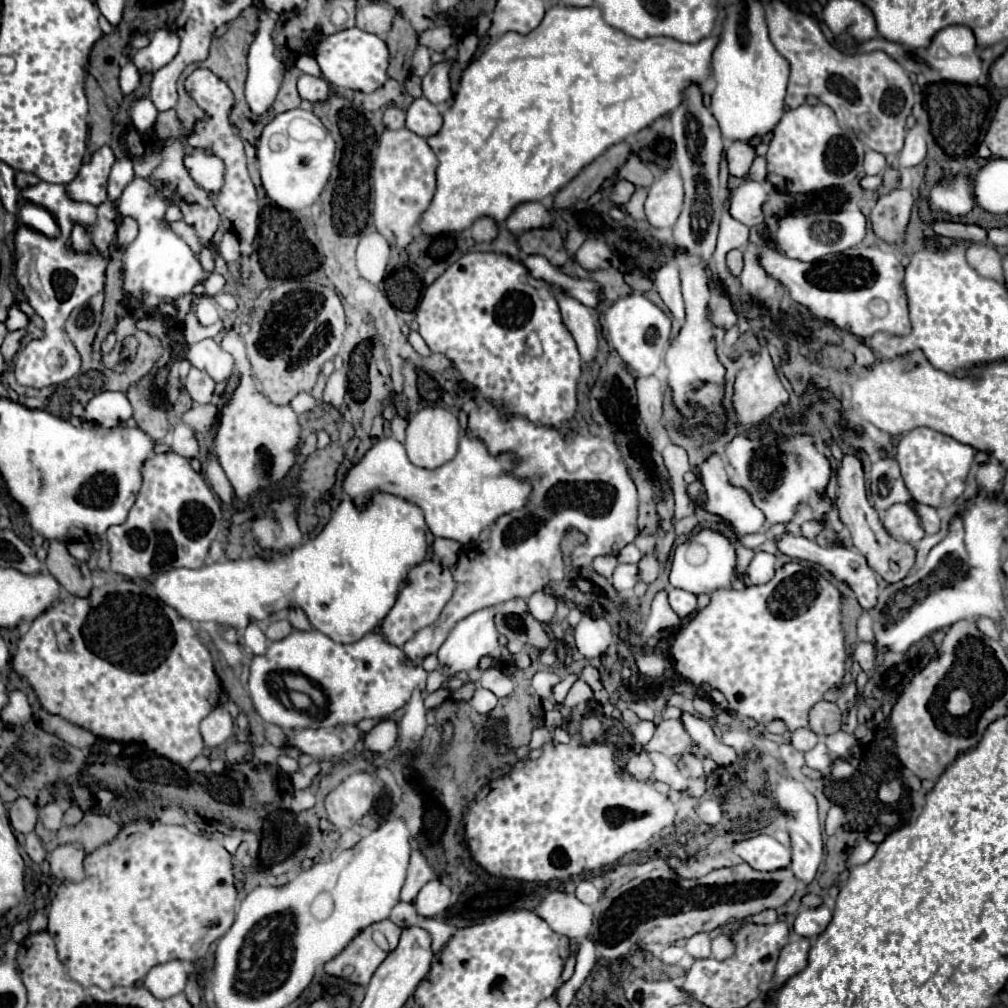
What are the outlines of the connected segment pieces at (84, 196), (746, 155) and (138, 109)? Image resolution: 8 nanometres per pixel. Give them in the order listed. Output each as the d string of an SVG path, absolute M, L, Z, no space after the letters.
M109 145L101 147L91 155L91 161L85 163L79 175L67 185L67 193L75 201L85 201L99 205L107 199L107 179L115 163L115 155Z
M733 141L727 147L729 173L735 177L745 177L749 173L753 159L755 159L755 149L749 145L749 141Z
M137 99L131 107L131 119L133 119L133 127L137 123L137 131L139 133L145 133L151 129L149 123L155 123L155 117L157 117L157 109L155 105L149 101L149 99Z

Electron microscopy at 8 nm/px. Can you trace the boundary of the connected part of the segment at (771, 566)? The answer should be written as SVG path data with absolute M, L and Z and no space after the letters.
M763 551L755 553L755 557L751 559L751 563L747 567L747 575L753 585L763 585L763 583L771 581L775 575L775 557L771 553L763 553Z

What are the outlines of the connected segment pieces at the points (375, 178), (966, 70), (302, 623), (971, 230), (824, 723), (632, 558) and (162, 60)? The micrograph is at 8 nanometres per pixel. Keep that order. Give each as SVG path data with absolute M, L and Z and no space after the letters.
M385 129L379 139L377 157L371 169L371 183L375 191L375 227L387 239L405 247L413 239L413 229L421 213L429 207L429 201L435 193L435 167L437 159L431 147L423 137L403 129Z
M951 25L941 29L933 37L933 43L927 47L927 51L921 55L947 81L975 85L981 75L975 37L965 25Z
M291 609L291 611L287 611L287 619L289 619L289 623L291 623L297 631L311 631L311 625L309 625L309 621L307 621L307 617L305 617L305 613L303 613L301 609Z
M933 221L931 229L937 235L951 237L951 239L963 239L963 241L987 241L987 231L977 225L965 225L965 223L953 223L953 221Z
M819 701L809 711L809 727L817 735L829 735L841 729L841 711L833 701Z
M633 543L625 545L625 549L621 549L619 553L619 563L637 563L639 559L641 559L641 551Z
M157 29L153 39L141 51L135 51L131 61L137 68L148 68L153 73L165 66L179 51L179 37L167 29Z

